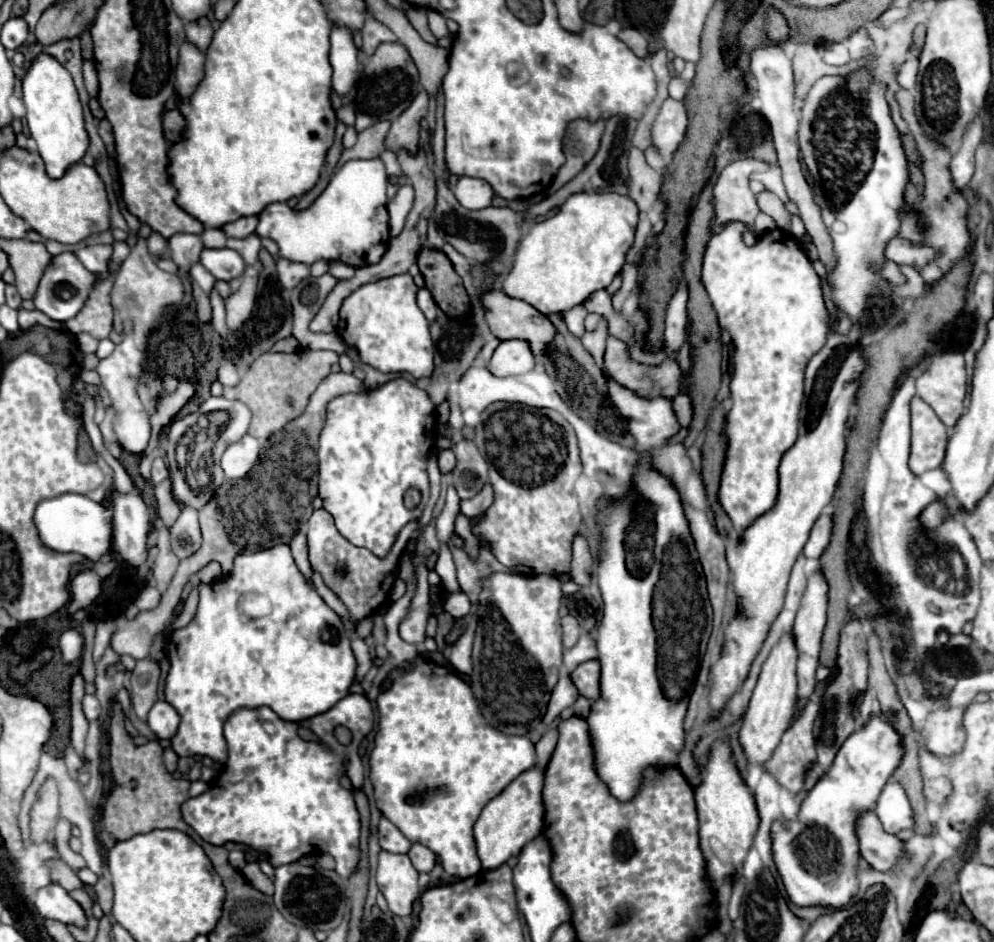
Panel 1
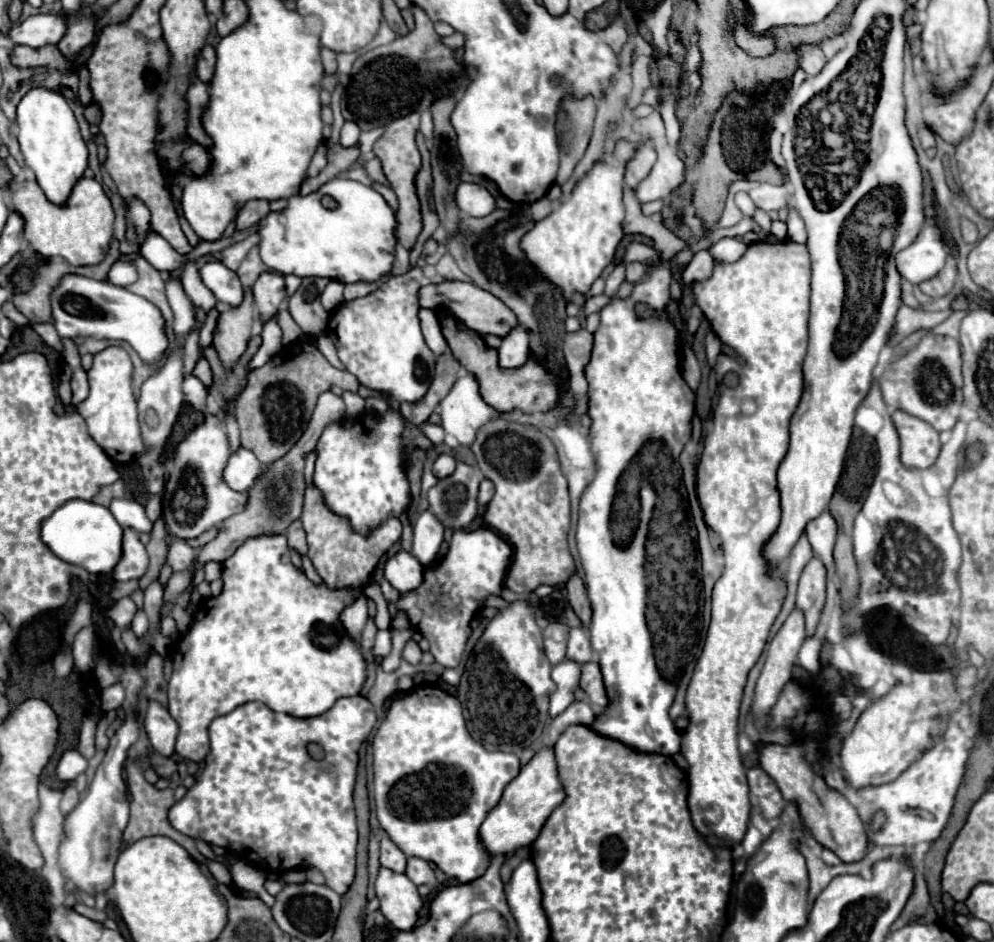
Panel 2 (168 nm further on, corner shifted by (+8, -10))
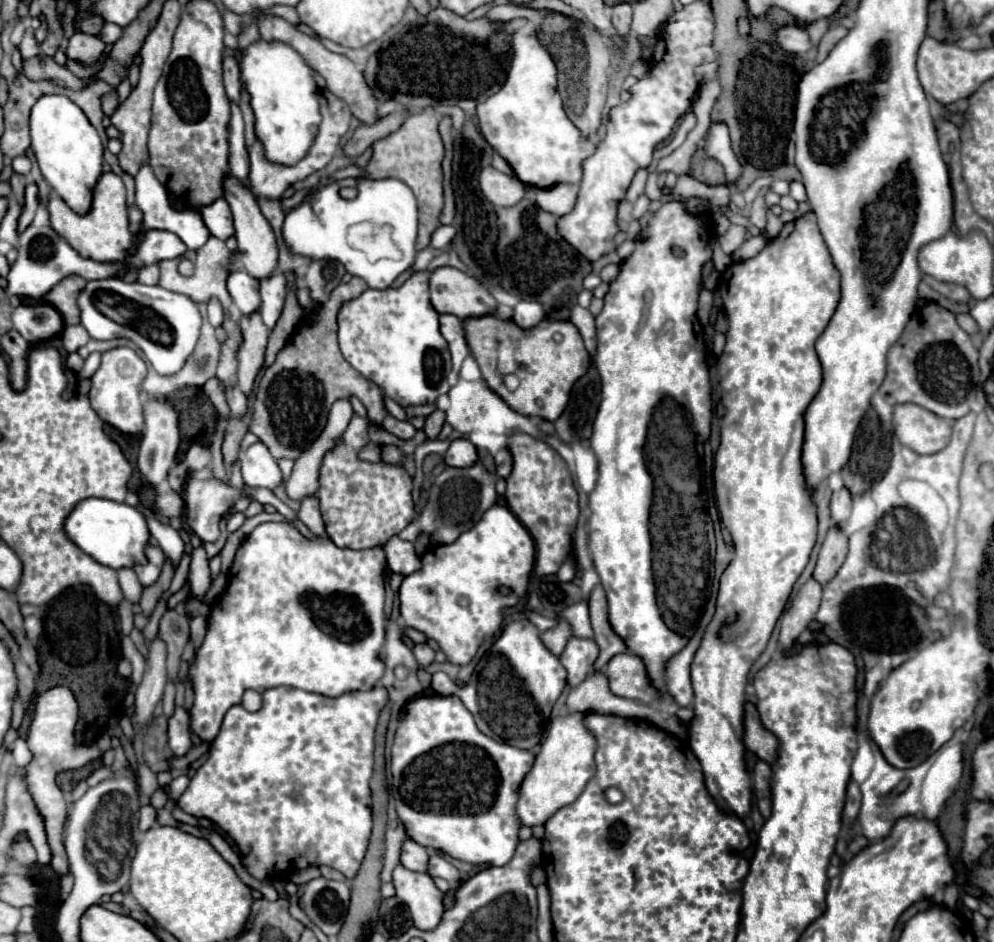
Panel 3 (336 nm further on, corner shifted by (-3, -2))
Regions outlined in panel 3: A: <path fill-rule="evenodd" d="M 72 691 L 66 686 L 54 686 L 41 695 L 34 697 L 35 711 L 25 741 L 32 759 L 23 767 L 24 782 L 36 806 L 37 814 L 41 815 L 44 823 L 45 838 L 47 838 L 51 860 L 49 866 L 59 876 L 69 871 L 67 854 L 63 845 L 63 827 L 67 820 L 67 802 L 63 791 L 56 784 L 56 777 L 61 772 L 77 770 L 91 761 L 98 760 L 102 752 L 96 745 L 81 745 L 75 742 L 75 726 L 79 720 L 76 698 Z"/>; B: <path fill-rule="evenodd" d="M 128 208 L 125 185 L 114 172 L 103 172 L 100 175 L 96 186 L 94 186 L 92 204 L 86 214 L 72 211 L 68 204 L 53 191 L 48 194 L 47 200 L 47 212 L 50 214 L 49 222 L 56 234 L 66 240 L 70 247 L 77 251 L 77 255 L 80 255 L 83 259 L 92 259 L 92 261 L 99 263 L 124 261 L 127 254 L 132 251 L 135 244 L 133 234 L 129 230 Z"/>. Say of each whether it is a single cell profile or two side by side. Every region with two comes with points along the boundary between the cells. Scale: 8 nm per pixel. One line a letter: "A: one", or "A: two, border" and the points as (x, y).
A: one
B: one

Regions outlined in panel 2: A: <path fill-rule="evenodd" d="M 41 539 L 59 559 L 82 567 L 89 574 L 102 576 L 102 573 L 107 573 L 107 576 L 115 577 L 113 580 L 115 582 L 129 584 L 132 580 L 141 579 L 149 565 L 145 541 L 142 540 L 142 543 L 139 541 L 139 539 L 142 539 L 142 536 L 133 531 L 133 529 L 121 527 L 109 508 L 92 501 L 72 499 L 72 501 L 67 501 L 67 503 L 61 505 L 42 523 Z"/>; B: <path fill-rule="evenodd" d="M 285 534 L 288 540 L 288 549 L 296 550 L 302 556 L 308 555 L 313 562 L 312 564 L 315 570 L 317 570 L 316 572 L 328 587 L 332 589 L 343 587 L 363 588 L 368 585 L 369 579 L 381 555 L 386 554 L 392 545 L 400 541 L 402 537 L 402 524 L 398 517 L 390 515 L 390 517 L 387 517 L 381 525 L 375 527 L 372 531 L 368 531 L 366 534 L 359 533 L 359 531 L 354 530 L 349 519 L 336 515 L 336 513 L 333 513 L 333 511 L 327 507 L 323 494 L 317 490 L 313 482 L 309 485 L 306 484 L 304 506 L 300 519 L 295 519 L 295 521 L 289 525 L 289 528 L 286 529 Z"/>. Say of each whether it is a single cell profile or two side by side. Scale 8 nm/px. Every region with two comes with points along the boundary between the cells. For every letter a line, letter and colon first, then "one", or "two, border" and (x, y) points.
A: two, border (124, 528), (121, 556), (112, 569), (110, 576)
B: two, border (300, 519), (305, 531), (307, 554)

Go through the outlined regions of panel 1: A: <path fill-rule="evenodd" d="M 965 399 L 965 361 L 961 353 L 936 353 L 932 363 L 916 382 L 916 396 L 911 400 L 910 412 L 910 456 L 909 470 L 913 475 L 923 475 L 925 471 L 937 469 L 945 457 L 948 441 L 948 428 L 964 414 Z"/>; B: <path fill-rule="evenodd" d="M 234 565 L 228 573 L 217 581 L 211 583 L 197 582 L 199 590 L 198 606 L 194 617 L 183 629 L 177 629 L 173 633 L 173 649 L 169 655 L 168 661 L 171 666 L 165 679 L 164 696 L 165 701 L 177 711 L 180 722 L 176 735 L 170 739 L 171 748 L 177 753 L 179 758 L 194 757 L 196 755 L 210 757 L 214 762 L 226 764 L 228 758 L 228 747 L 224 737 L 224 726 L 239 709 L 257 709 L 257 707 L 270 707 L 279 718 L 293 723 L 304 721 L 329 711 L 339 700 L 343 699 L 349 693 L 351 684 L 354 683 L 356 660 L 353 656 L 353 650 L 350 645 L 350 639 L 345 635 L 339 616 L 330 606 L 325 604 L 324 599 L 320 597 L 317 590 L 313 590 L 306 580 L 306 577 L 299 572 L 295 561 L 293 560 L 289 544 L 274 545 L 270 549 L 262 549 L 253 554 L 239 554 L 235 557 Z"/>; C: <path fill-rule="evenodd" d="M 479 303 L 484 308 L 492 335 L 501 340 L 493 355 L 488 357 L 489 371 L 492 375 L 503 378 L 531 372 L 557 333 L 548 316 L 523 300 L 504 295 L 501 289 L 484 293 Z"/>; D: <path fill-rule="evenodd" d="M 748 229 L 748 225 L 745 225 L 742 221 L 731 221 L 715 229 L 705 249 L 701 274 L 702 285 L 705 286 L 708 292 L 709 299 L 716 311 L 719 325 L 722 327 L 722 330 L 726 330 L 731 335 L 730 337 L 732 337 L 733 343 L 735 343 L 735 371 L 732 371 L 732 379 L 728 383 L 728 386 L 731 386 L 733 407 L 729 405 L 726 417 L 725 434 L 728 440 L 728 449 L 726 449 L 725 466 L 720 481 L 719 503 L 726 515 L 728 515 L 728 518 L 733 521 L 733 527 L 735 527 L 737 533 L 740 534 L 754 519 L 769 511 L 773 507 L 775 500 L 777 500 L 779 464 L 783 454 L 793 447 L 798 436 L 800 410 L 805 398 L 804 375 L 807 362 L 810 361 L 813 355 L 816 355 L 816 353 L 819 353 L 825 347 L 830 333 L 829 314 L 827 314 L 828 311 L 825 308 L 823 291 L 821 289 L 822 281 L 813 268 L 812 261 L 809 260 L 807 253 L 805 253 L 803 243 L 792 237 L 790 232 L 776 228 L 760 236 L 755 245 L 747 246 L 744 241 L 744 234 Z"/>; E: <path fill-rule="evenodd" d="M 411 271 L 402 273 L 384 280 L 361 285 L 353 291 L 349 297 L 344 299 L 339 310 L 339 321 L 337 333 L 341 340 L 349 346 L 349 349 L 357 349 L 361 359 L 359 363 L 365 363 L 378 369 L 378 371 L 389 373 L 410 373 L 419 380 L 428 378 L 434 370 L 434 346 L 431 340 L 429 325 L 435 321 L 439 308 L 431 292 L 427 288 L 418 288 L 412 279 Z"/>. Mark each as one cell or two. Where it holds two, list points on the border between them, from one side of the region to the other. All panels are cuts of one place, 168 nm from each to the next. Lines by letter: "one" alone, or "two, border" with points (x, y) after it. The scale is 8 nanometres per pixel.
A: two, border (916, 396), (924, 400), (936, 416), (948, 427)
B: one
C: two, border (501, 341), (521, 338), (528, 344), (530, 352), (537, 358)
D: one
E: two, border (418, 288), (415, 293), (415, 302), (429, 322)

